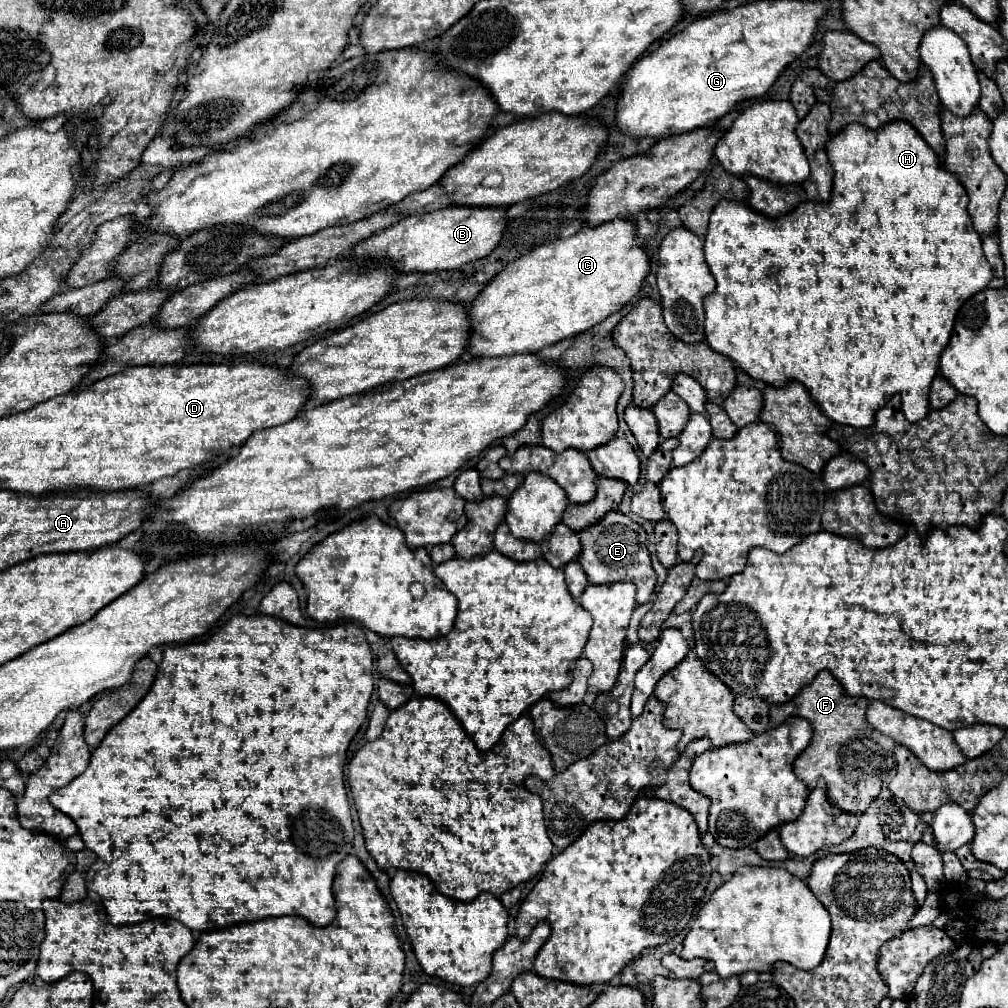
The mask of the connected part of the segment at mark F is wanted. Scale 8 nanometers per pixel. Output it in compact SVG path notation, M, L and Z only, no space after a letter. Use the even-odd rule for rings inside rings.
M826 670L818 672L818 676L806 684L792 700L788 700L786 704L776 704L770 708L770 726L774 728L776 724L780 724L782 720L788 718L788 714L800 714L802 718L808 718L808 722L812 722L814 726L814 736L810 746L796 758L794 762L794 774L804 780L808 784L808 788L816 786L816 780L822 776L826 780L826 794L830 798L830 802L834 806L840 806L840 810L846 812L864 812L868 808L868 804L880 794L882 788L882 774L894 768L894 746L896 742L884 734L880 734L878 730L874 730L868 722L866 722L866 708L868 708L868 700L864 696L848 696L842 688L840 682L836 682Z

